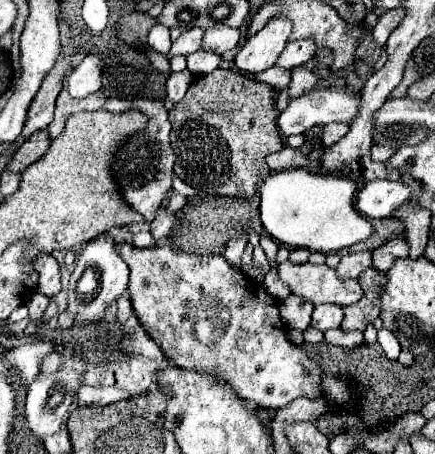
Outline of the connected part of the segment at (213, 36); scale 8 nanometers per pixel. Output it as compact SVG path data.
M216 24L204 32L204 50L214 54L224 54L232 48L236 48L240 40L240 30L230 28L226 24Z

